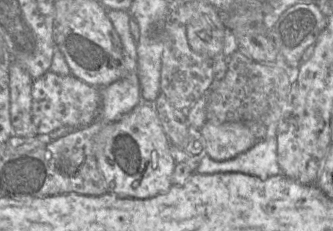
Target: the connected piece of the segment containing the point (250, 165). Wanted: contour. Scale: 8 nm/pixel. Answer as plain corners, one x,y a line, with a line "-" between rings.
277,138
258,141
249,150
225,161
215,161
207,154
203,154
196,172
199,174
239,172
263,180
283,174
277,159

